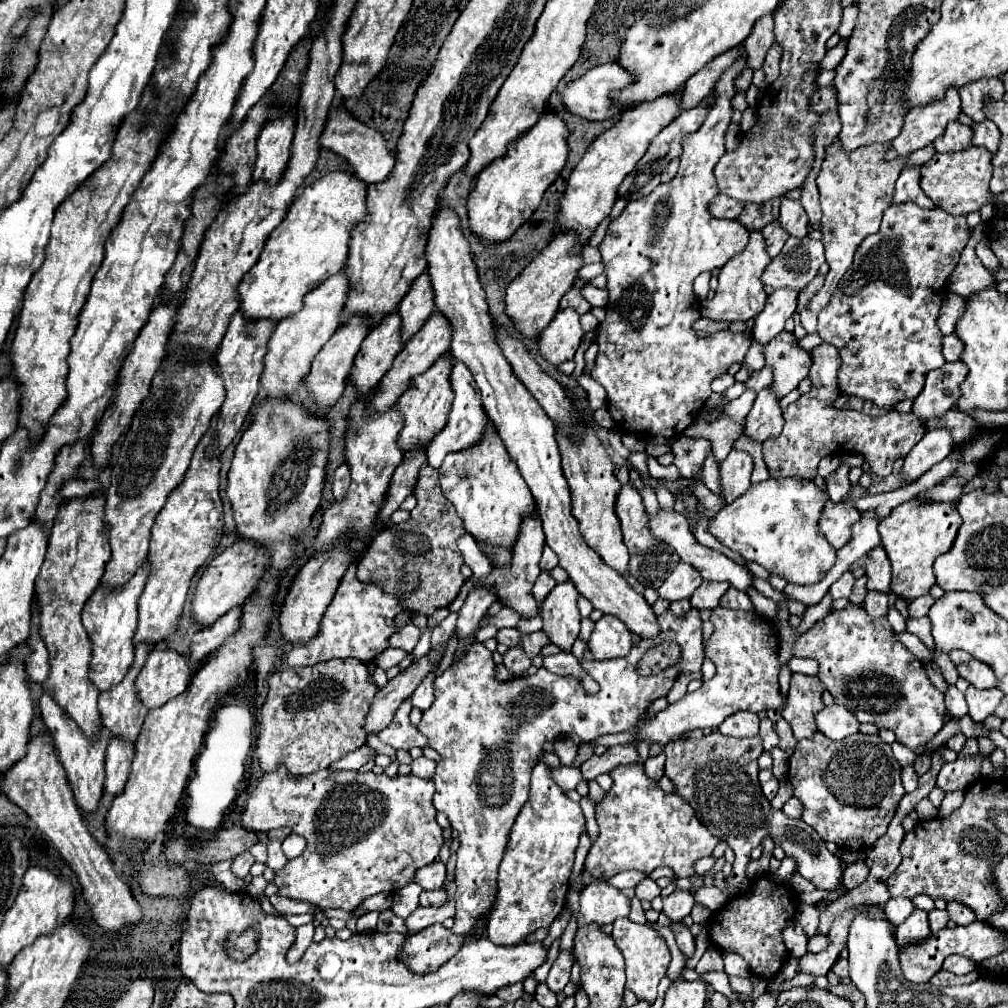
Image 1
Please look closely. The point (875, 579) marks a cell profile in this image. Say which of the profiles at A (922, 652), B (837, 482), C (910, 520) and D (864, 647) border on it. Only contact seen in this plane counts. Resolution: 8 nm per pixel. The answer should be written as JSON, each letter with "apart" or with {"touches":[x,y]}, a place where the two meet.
{"A":"apart","B":"apart","C":{"touches":[889,565]},"D":"apart"}

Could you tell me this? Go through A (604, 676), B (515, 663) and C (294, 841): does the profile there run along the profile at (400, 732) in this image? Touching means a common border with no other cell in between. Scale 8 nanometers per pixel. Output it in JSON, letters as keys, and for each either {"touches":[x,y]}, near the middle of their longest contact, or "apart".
{"A":{"touches":[423,734]},"B":"apart","C":"apart"}

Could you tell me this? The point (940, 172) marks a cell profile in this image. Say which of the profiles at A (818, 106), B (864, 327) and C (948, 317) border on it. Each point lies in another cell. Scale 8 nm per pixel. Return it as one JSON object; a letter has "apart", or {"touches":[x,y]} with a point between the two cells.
{"A":"apart","B":{"touches":[949,212]},"C":"apart"}

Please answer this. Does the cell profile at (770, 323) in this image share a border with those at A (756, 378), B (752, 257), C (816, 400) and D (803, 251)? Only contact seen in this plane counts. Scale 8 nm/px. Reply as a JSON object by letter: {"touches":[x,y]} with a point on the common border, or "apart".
{"A":"apart","B":{"touches":[763,308]},"C":"apart","D":{"touches":[787,287]}}

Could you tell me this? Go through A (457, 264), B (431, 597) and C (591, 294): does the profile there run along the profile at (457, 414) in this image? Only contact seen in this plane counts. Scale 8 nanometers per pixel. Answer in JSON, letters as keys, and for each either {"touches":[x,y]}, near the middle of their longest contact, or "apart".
{"A":{"touches":[474,382]},"B":{"touches":[431,466]},"C":"apart"}

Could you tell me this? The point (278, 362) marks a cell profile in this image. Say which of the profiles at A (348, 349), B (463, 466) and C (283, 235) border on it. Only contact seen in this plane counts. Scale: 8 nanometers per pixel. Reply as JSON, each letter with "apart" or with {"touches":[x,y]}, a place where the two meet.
{"A":{"touches":[320,350]},"B":"apart","C":{"touches":[306,294]}}

